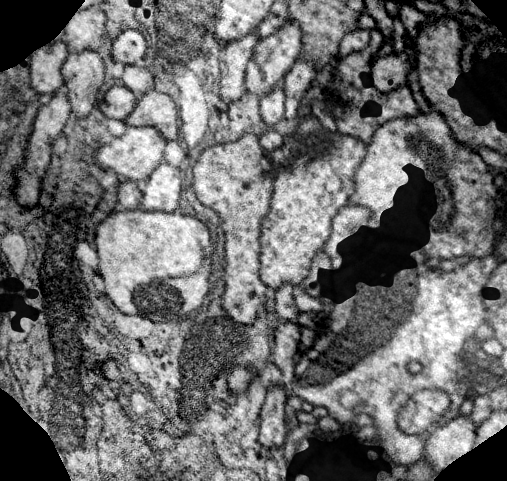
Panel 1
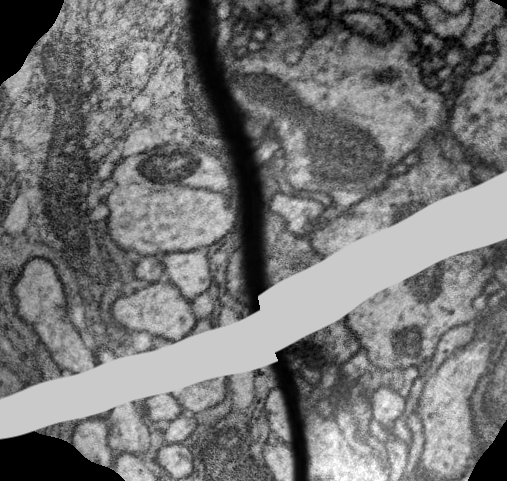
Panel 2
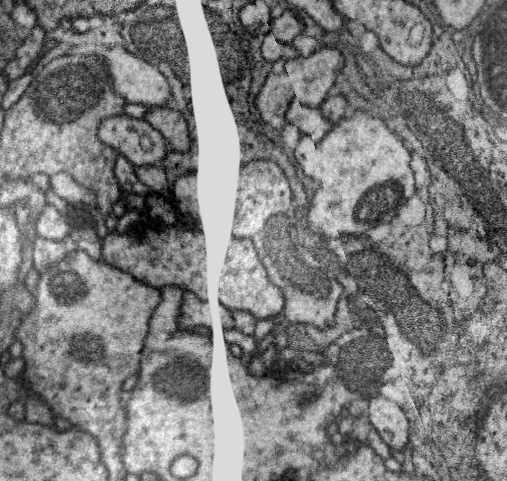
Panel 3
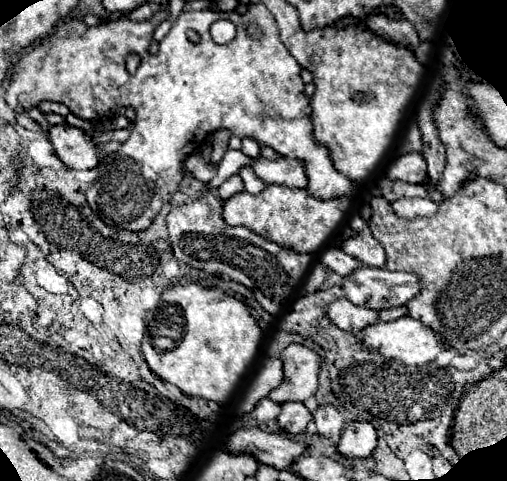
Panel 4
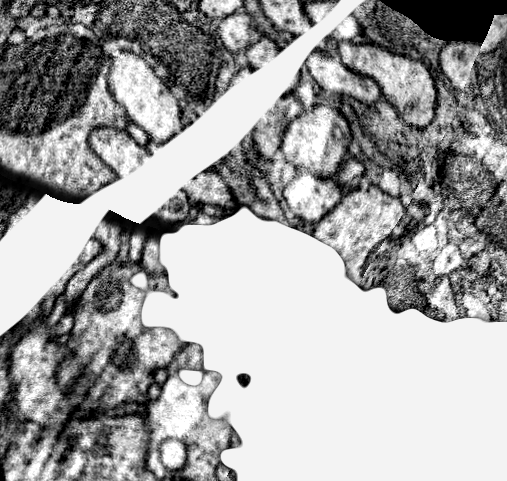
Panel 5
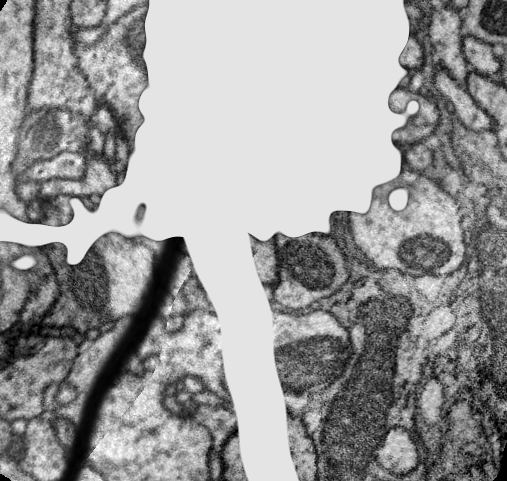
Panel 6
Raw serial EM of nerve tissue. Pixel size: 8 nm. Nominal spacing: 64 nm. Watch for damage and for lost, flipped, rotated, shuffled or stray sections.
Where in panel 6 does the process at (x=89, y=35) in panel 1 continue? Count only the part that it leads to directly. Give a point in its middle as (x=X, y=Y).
(x=445, y=37)

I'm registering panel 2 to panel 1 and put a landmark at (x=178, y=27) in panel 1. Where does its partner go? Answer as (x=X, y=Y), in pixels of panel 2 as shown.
(x=233, y=474)

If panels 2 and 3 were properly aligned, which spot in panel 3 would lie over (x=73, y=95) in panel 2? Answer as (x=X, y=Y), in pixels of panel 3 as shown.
(x=495, y=224)

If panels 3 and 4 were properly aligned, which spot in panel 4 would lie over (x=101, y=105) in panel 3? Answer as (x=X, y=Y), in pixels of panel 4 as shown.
(x=439, y=300)

